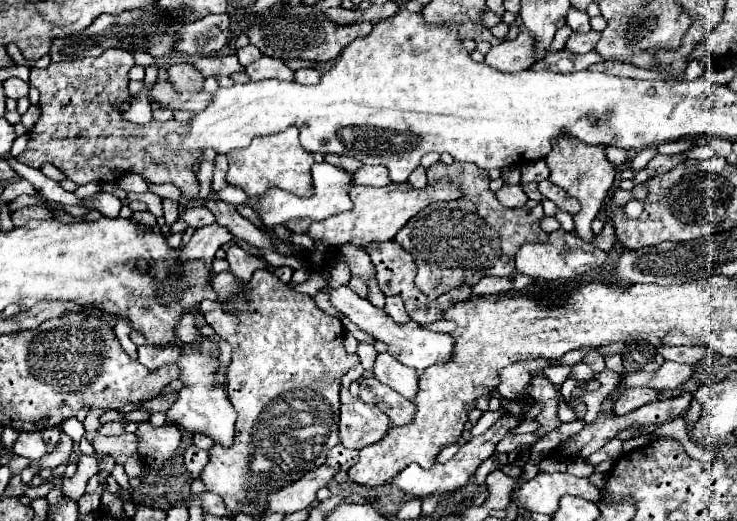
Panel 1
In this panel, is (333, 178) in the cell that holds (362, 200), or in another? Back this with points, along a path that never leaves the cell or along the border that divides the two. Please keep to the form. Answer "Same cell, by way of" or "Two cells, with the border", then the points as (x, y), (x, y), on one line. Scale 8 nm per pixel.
Two cells, with the border (312, 222), (323, 221), (323, 219), (328, 219), (337, 213), (352, 209), (352, 201), (349, 197), (349, 191), (352, 186)

